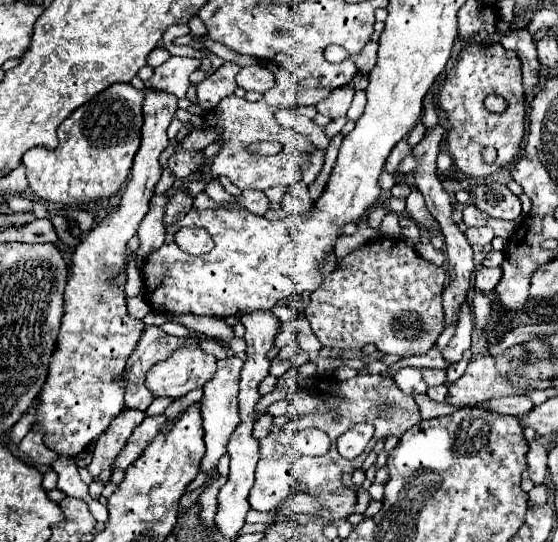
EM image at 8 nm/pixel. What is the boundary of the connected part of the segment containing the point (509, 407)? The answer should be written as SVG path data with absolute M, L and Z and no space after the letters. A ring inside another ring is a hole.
M501 397L501 399L491 399L491 401L485 401L485 403L479 403L479 407L519 417L519 415L529 413L533 409L533 403L527 397Z

